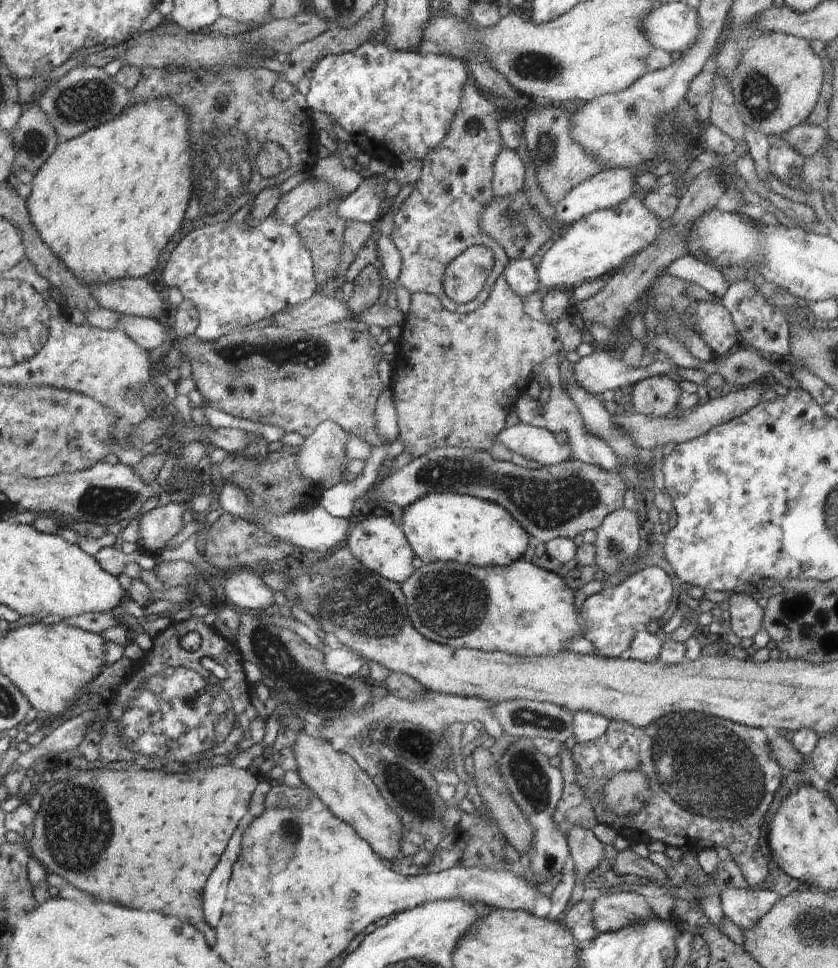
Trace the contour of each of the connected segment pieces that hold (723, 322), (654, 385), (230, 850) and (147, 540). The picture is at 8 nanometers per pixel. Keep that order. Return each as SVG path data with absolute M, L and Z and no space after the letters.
M695 300L687 311L693 328L711 348L714 355L724 354L740 344L732 315L724 305Z
M654 375L634 384L632 406L636 413L651 417L672 415L682 388L665 375Z
M248 817L238 825L238 828L236 828L234 834L230 837L228 848L222 854L216 870L210 874L210 878L208 878L206 886L204 886L204 902L202 902L202 908L204 908L204 916L206 916L205 921L208 922L206 927L212 926L212 930L220 922L222 906L226 902L226 886L230 882L230 872L232 872L234 862L238 860L238 852L241 847L244 831L248 828L250 821L251 818Z
M178 503L158 506L144 513L137 542L140 548L154 554L157 549L164 548L168 541L176 539L185 525L182 513L183 507Z

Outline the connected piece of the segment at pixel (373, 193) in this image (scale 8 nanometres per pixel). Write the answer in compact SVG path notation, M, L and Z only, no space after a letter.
M365 175L360 186L349 194L339 205L336 212L344 221L370 223L380 212L380 204L387 196L385 187L390 180L384 175Z

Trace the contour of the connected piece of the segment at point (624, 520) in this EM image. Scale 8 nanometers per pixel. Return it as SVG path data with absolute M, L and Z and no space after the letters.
M622 507L611 512L604 518L604 522L597 528L597 539L595 546L595 564L598 565L608 576L622 564L628 564L636 560L645 547L640 539L639 521L637 513Z

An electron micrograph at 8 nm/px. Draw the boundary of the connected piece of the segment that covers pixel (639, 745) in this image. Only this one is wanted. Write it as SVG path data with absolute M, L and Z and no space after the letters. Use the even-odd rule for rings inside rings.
M692 711L670 713L665 717L657 719L656 722L649 724L647 727L640 728L624 721L610 721L607 731L597 739L586 741L583 743L576 743L571 749L572 760L574 762L576 774L575 782L579 784L579 787L583 790L583 796L589 800L589 805L595 812L596 820L598 824L605 824L614 830L618 835L622 835L627 838L632 844L648 844L650 840L660 840L666 846L678 846L678 848L684 848L688 851L696 853L699 850L704 849L716 849L718 847L729 848L732 860L738 865L741 870L745 881L752 887L756 888L760 886L764 879L768 876L768 868L766 868L766 858L762 856L762 852L758 850L758 838L760 838L760 827L764 820L764 814L768 812L768 808L774 800L774 794L776 790L780 788L780 785L784 782L784 770L776 762L773 757L772 751L769 750L769 740L766 734L761 728L751 727L748 725L741 725L720 717L712 715L695 713ZM642 771L650 783L651 801L633 817L616 816L607 812L604 805L601 803L601 790L605 782L608 782L615 774L621 772L636 772Z

